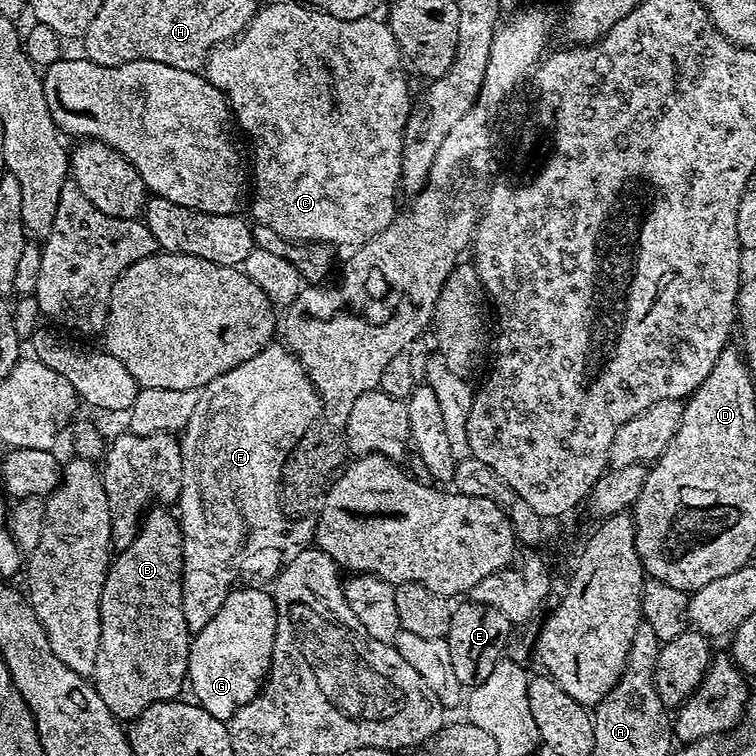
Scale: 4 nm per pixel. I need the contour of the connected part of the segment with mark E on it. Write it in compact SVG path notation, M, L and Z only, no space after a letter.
M465 602L453 607L446 639L450 646L450 663L454 666L461 689L471 690L484 682L495 664L509 651L508 639L512 632L514 625L506 618L506 614L502 614L502 610L494 610L494 606Z

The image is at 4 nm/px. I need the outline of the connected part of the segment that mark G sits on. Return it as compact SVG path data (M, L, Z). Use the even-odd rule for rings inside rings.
M237 586L222 602L222 610L191 637L188 650L188 678L195 703L214 718L229 721L242 706L252 701L272 666L276 637L276 607L271 595L260 586Z

